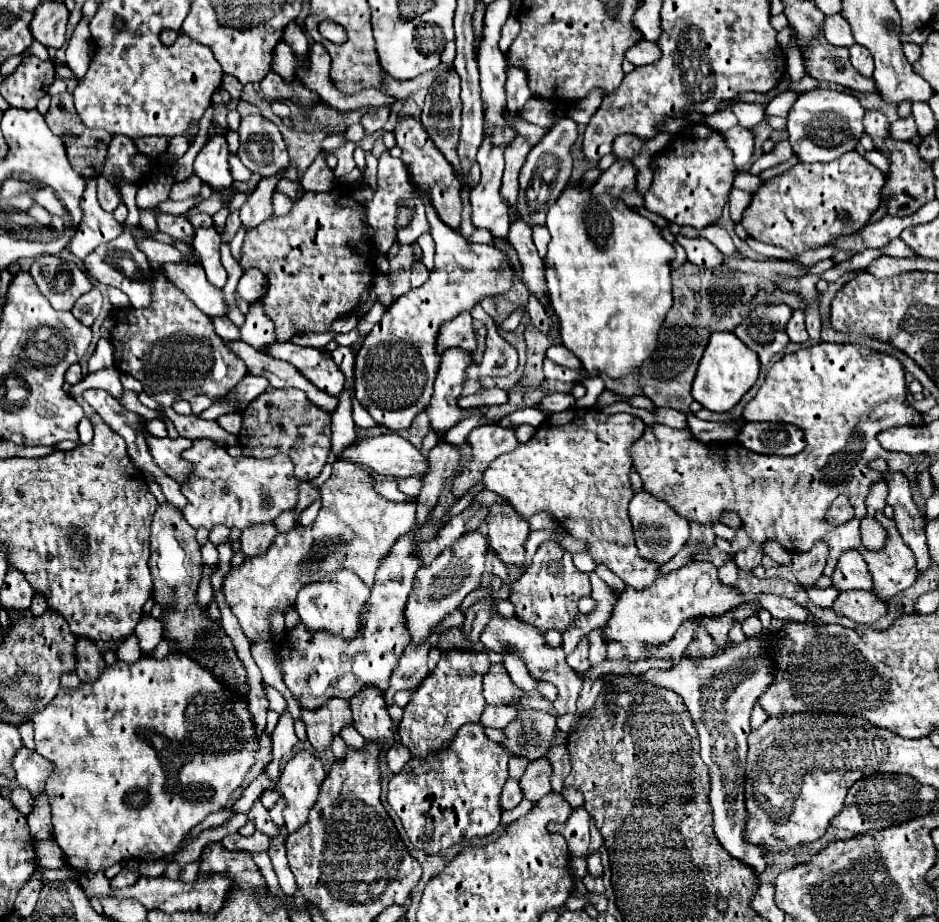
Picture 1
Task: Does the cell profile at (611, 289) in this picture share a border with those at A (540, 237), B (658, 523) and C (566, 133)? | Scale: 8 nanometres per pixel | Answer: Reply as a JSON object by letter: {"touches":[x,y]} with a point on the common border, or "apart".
{"A":{"touches":[549,239]},"B":"apart","C":{"touches":[554,203]}}

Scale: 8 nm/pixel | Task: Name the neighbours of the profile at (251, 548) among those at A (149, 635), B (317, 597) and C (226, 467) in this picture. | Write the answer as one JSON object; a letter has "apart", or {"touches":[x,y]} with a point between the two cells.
{"A":"apart","B":"apart","C":{"touches":[257,522]}}

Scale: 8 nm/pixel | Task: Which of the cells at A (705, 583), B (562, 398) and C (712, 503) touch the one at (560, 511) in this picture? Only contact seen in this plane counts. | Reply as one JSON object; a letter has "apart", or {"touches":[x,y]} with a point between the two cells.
{"A":{"touches":[644,588]},"B":{"touches":[564,409]},"C":{"touches":[632,442]}}

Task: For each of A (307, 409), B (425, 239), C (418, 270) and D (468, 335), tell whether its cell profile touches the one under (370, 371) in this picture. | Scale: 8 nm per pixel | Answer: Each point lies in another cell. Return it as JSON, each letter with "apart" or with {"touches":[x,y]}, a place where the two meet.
{"A":"apart","B":{"touches":[434,251]},"C":{"touches":[423,283]},"D":{"touches":[443,325]}}

